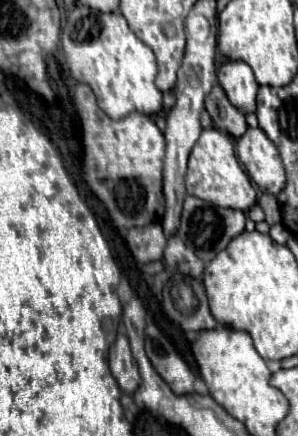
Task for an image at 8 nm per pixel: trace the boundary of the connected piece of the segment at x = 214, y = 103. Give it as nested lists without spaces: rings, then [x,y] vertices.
[[[214,86],[212,92],[206,96],[206,110],[212,116],[212,122],[216,128],[224,130],[232,138],[240,138],[248,126],[244,120],[244,114],[240,114],[226,98],[224,90],[220,86]]]

